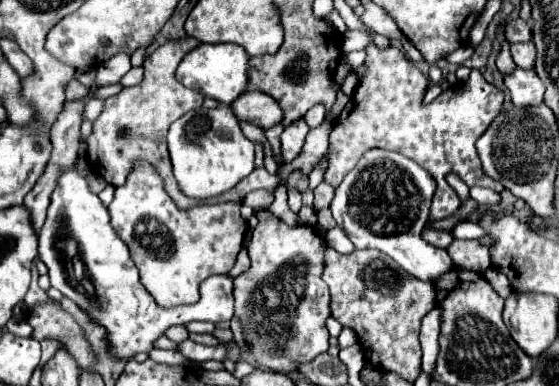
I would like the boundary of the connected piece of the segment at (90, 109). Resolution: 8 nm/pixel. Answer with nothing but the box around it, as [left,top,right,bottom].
[82,100,104,122]

